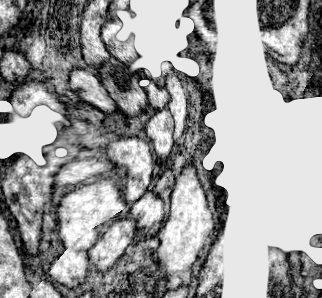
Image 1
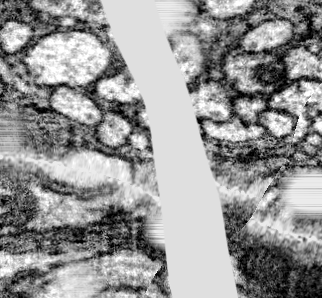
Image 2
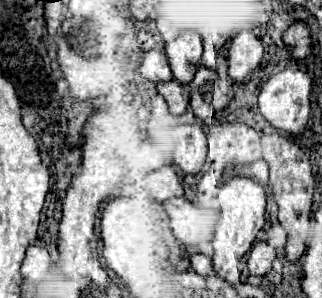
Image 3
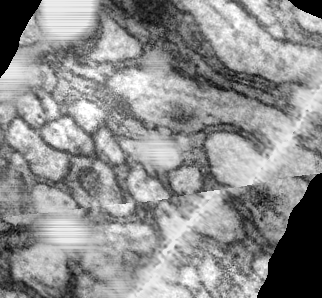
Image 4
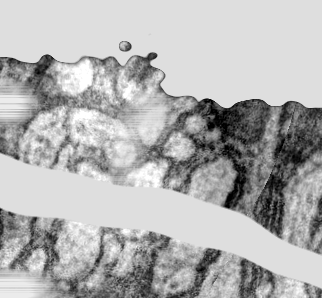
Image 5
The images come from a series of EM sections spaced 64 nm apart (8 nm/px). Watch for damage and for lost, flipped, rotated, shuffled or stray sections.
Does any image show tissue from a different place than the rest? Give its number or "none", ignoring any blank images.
none

